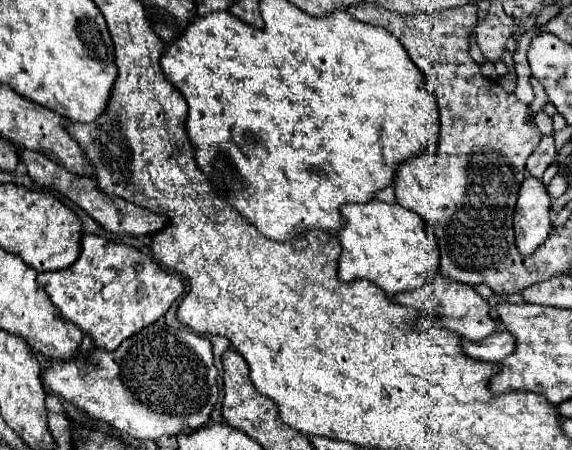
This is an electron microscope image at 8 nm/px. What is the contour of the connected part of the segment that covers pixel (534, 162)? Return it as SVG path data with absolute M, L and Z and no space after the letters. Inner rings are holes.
M543 136L539 146L535 148L535 152L529 156L526 162L526 169L531 176L543 178L543 172L547 170L547 166L555 160L555 144L553 144L553 136Z

